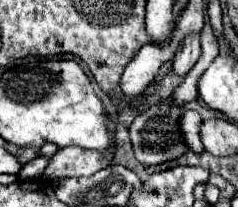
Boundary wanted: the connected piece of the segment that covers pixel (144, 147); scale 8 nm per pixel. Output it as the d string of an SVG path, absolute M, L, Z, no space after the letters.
M166 99L162 101L160 105L154 105L146 111L142 111L128 127L128 133L130 133L130 141L132 141L132 151L134 151L134 157L142 163L142 165L160 165L164 161L170 161L170 159L178 159L180 155L184 155L188 151L188 147L184 145L184 139L182 139L182 133L180 133L180 119L182 115L182 109L180 107L174 107L172 105L172 99Z

